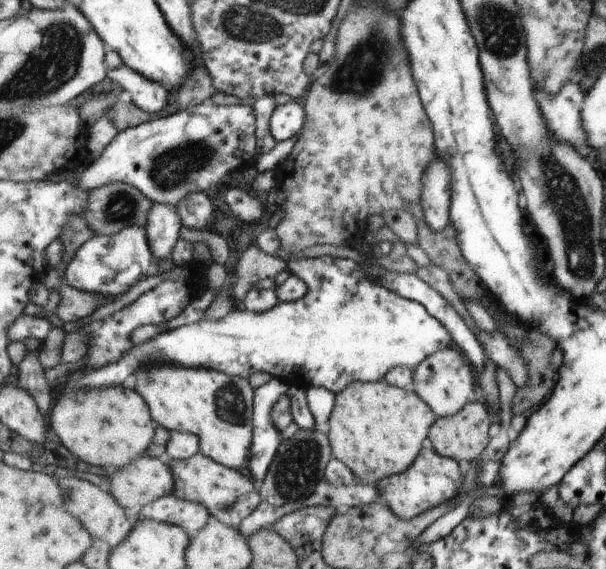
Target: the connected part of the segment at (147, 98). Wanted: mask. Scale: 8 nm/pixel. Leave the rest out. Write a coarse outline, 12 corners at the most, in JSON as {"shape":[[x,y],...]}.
{"shape":[[125,63],[108,77],[143,111],[168,105],[165,84]]}

